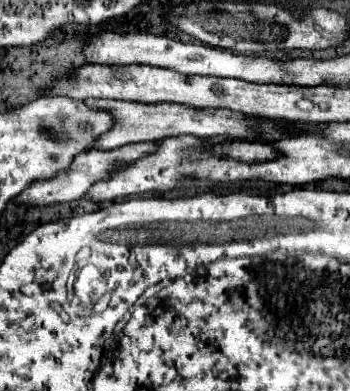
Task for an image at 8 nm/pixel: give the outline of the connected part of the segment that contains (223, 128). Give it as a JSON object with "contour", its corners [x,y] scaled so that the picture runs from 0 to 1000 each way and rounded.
{"contour":[[[246,251],[240,266],[263,281],[291,281],[309,286],[326,307],[326,322],[286,343],[269,358],[274,384],[320,384],[354,368],[383,368],[383,363],[434,363],[434,358],[463,358],[474,348],[514,348],[514,343],[554,343],[571,353],[617,348],[617,343],[651,343],[669,353],[709,353],[720,348],[714,332],[714,307],[737,307],[703,292],[634,281],[634,276],[554,276],[554,271],[526,271],[526,266],[497,266],[497,261],[451,261],[451,266],[400,266],[400,261],[337,261],[337,256],[274,256],[274,251]]]}

